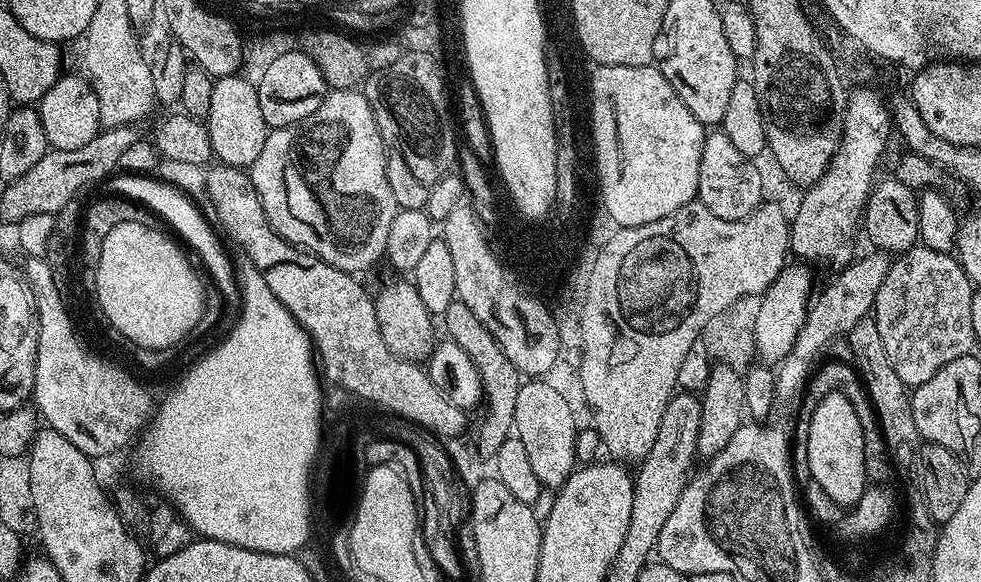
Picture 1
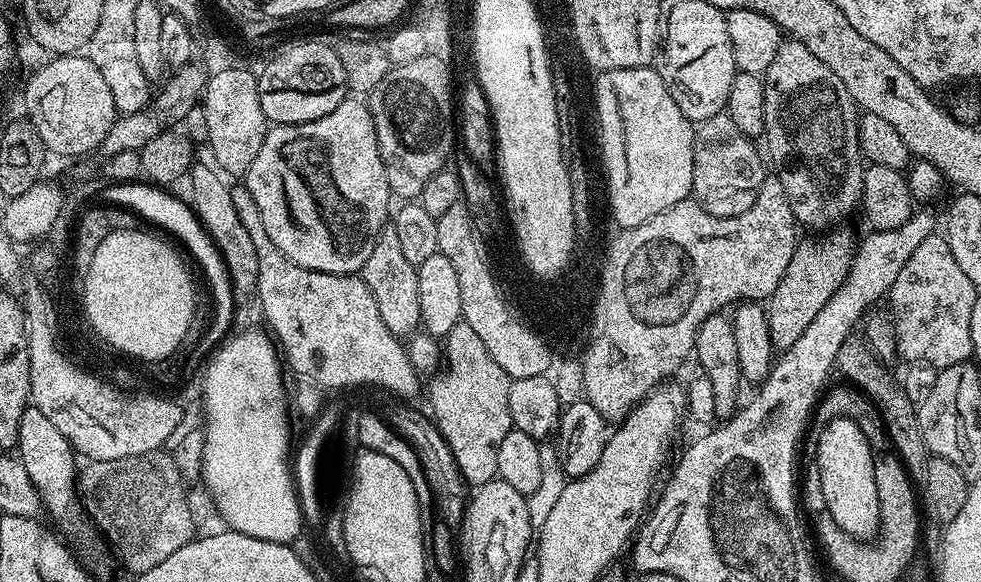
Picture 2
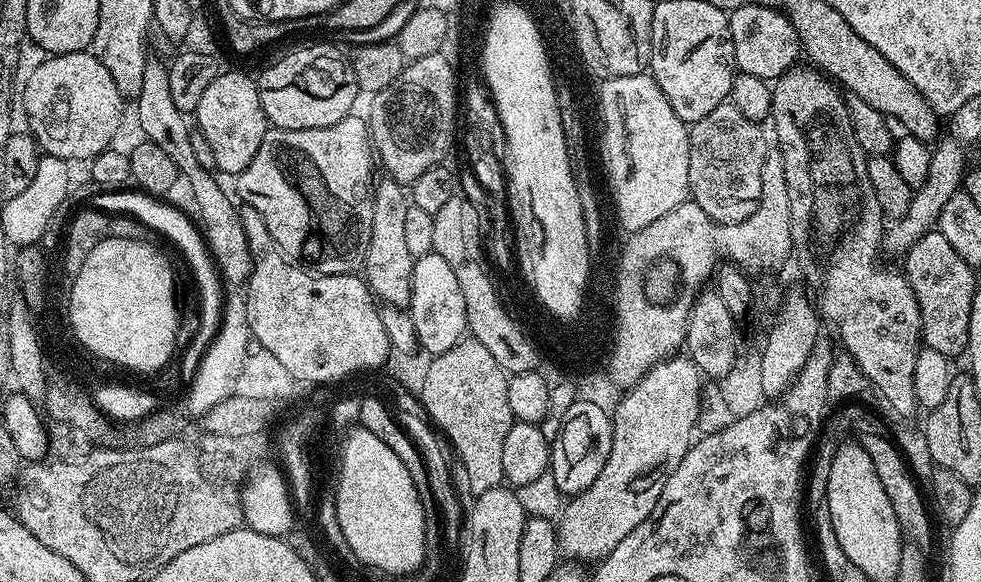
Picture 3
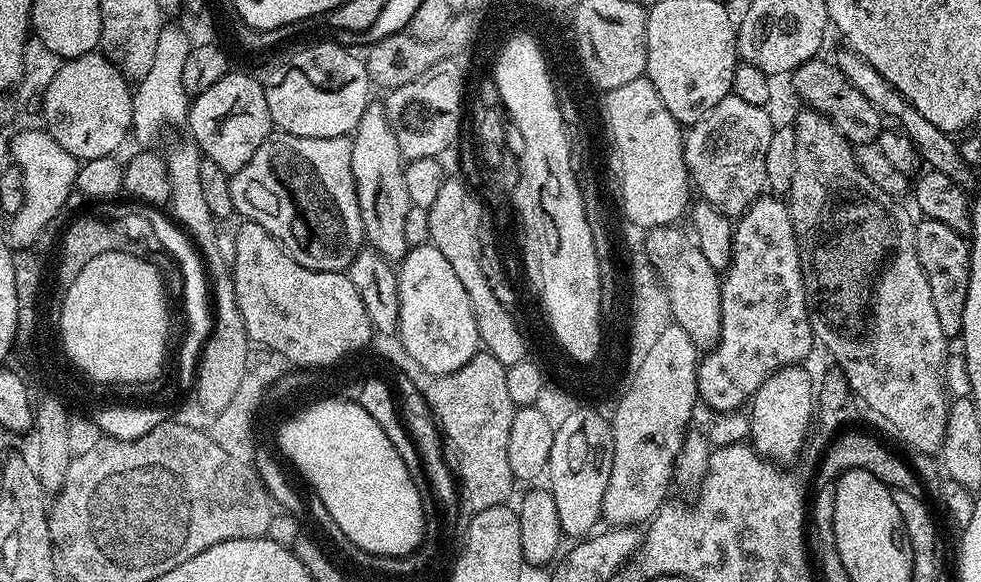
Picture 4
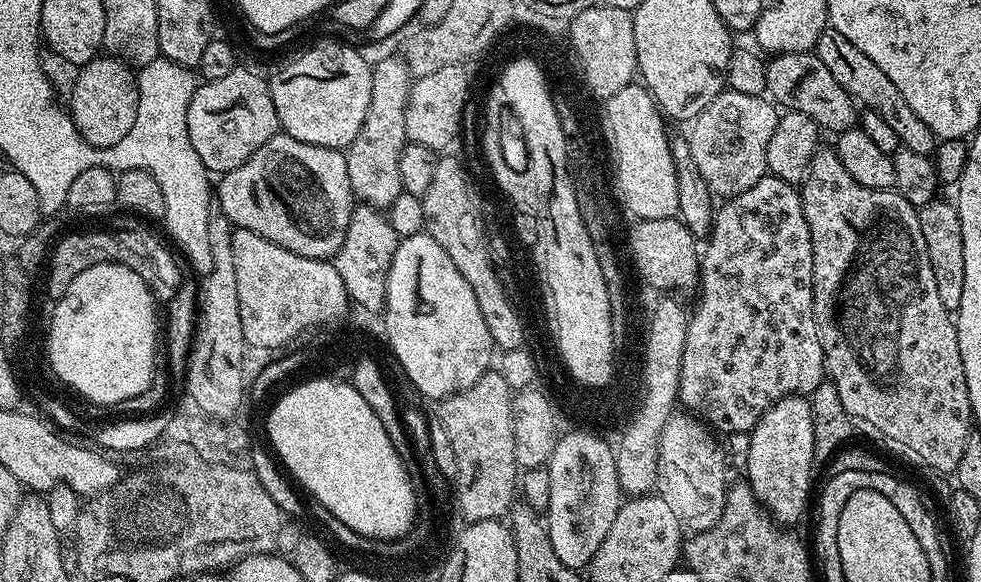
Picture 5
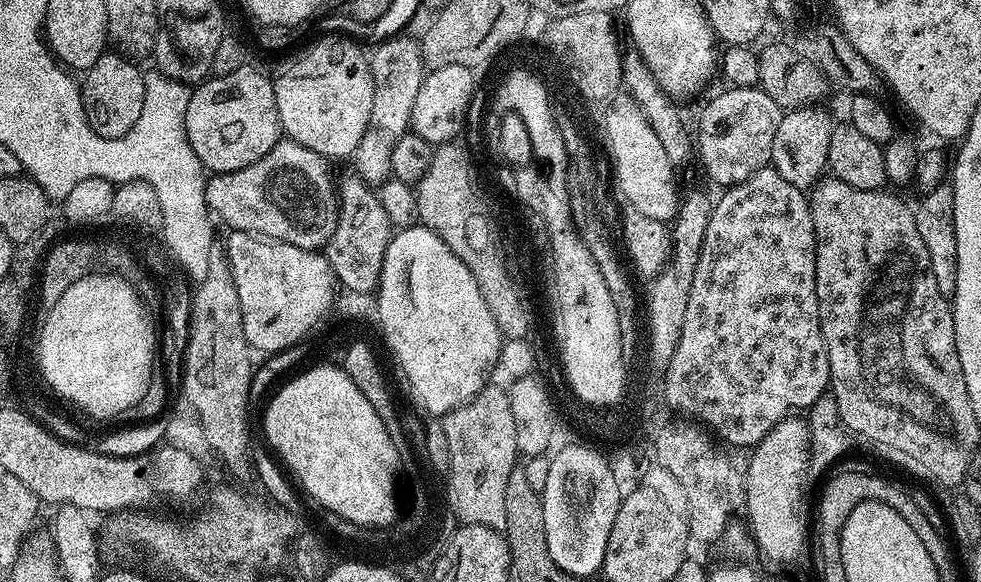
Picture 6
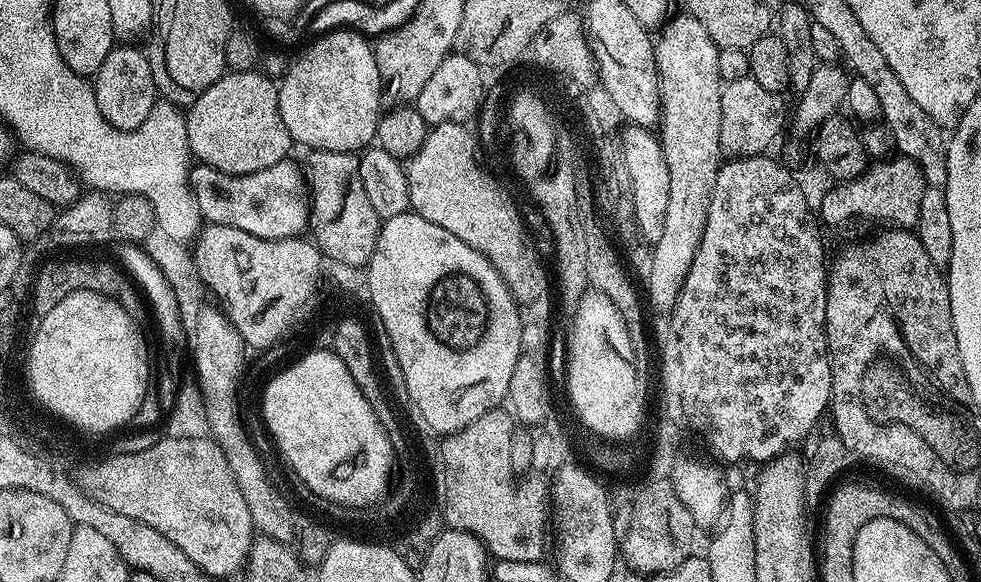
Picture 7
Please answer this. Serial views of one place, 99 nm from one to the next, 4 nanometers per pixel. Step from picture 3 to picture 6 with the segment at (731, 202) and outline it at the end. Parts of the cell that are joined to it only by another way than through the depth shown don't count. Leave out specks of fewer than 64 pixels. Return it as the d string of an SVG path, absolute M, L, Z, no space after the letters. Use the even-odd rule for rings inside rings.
M757 86L754 88L723 89L704 108L700 116L700 142L698 138L698 156L700 154L708 176L719 186L741 184L758 170L769 167L774 146L774 134L782 109L770 94Z

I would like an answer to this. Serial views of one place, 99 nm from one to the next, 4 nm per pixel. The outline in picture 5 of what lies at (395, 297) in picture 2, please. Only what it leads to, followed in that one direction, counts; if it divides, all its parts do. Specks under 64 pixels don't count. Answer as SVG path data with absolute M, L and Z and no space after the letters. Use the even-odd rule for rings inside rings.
M399 55L384 56L372 64L370 110L366 110L358 138L354 138L354 142L346 149L353 197L377 210L387 210L394 198L398 198L398 194L404 191L402 177L398 175L398 158L404 145L409 143L405 106L412 81L413 77L408 75L408 67Z

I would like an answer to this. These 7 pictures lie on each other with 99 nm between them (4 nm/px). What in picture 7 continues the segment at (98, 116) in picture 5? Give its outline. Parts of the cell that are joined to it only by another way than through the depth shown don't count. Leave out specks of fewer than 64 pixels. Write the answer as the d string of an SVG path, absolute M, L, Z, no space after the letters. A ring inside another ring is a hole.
M114 46L110 54L106 54L106 62L102 62L94 77L98 110L102 110L106 122L123 132L133 132L138 126L142 126L150 110L158 103L152 64L140 50L136 46Z

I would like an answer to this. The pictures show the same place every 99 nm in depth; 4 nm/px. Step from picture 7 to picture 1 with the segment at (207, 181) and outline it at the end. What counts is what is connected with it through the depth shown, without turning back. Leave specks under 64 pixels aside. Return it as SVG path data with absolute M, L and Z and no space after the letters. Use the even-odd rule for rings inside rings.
M337 88L299 124L273 128L250 175L269 224L287 244L305 249L343 272L361 274L382 260L390 222L398 210L394 190L386 178L384 143L367 95L355 88Z

